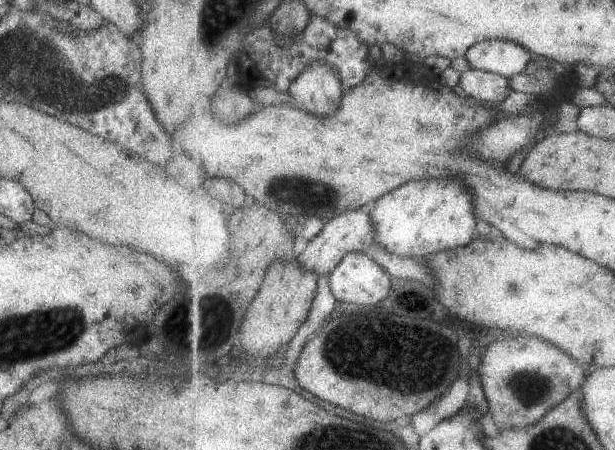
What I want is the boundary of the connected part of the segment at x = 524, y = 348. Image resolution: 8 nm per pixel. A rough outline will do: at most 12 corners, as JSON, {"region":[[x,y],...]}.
{"region":[[527,334],[476,367],[499,430],[533,427],[586,379]]}

